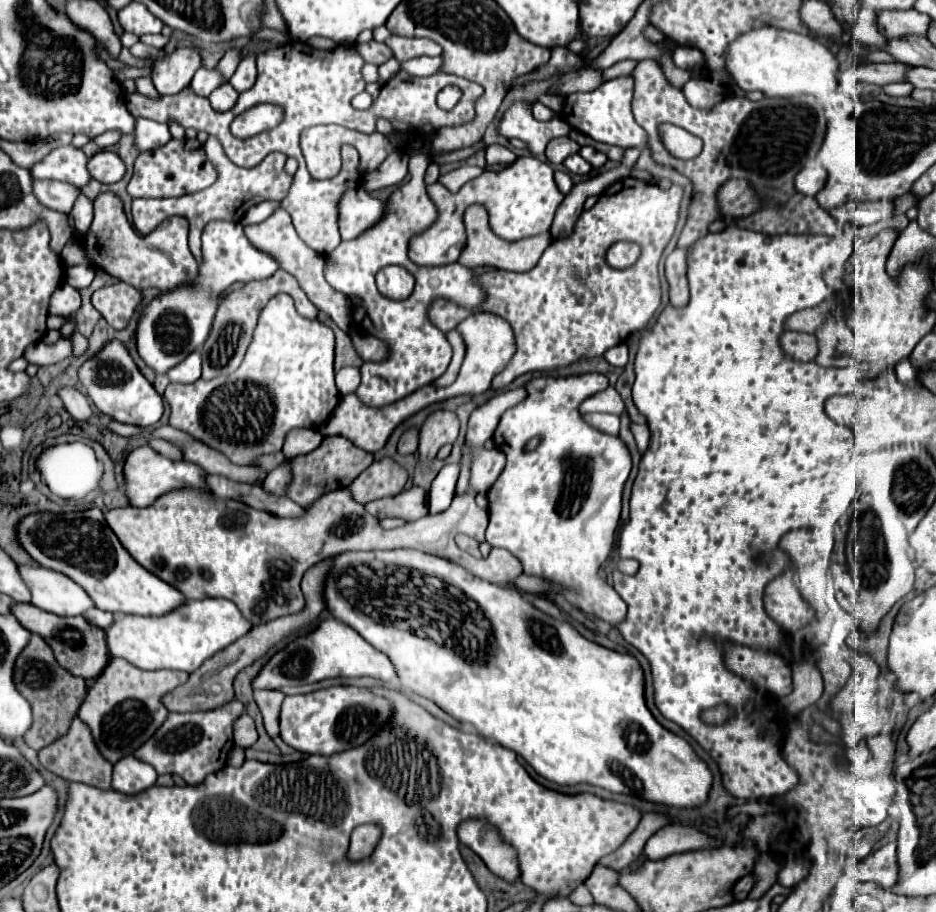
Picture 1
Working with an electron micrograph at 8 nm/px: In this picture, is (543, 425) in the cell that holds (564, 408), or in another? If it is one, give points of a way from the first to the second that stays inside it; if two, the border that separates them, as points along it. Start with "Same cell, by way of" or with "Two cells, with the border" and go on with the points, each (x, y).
Same cell, by way of (551, 414)

